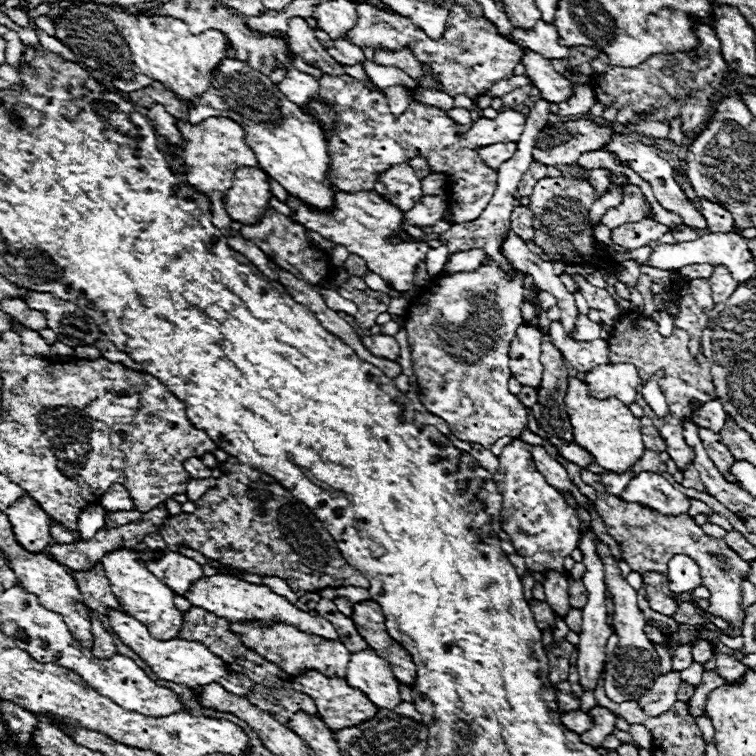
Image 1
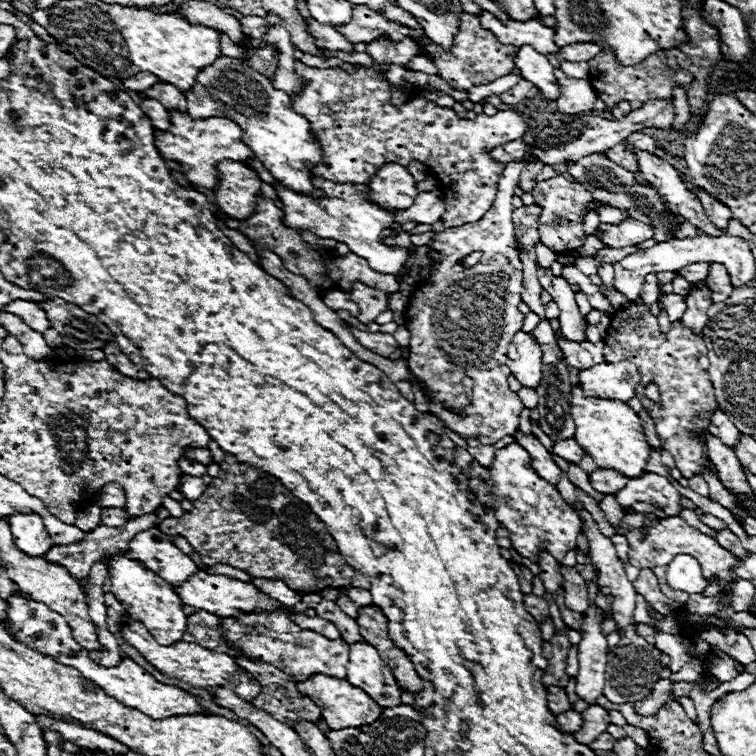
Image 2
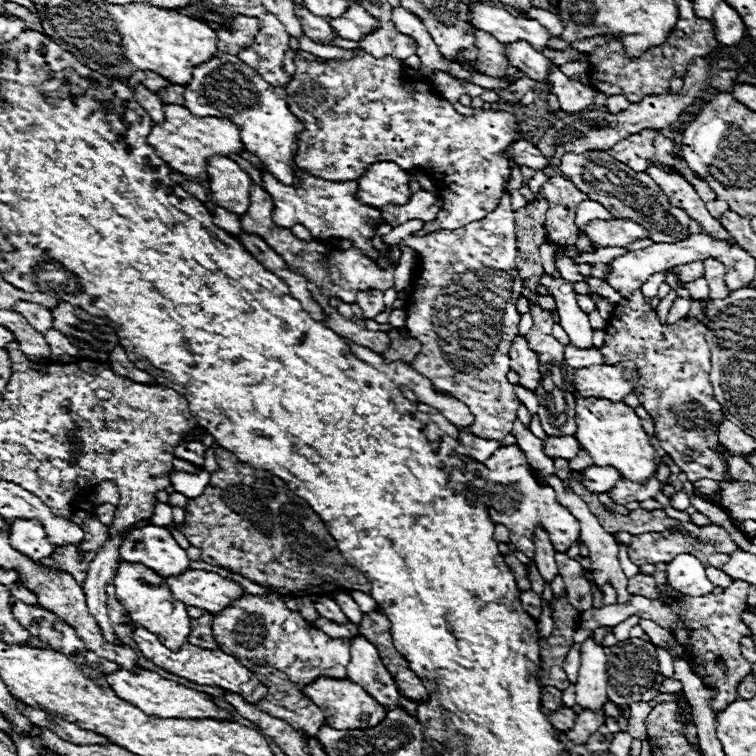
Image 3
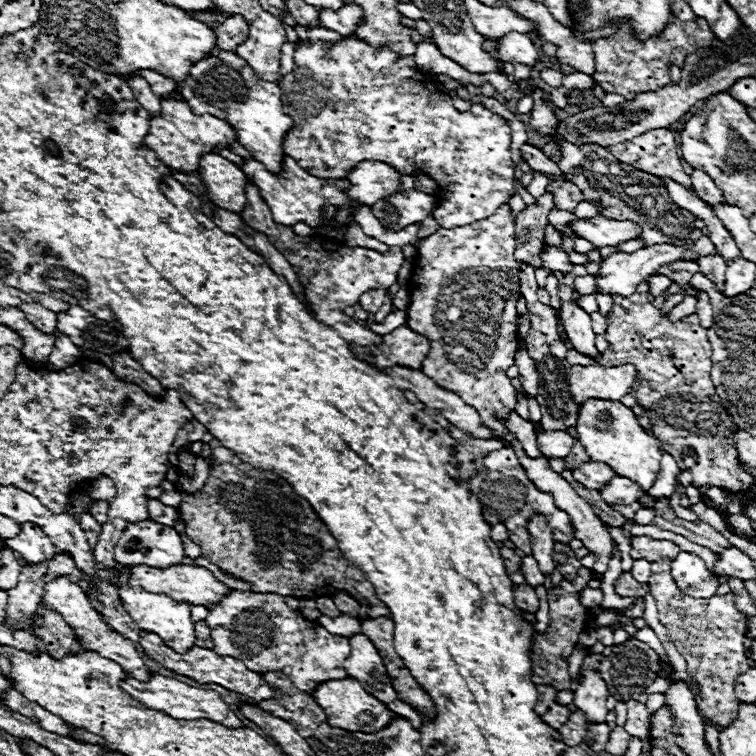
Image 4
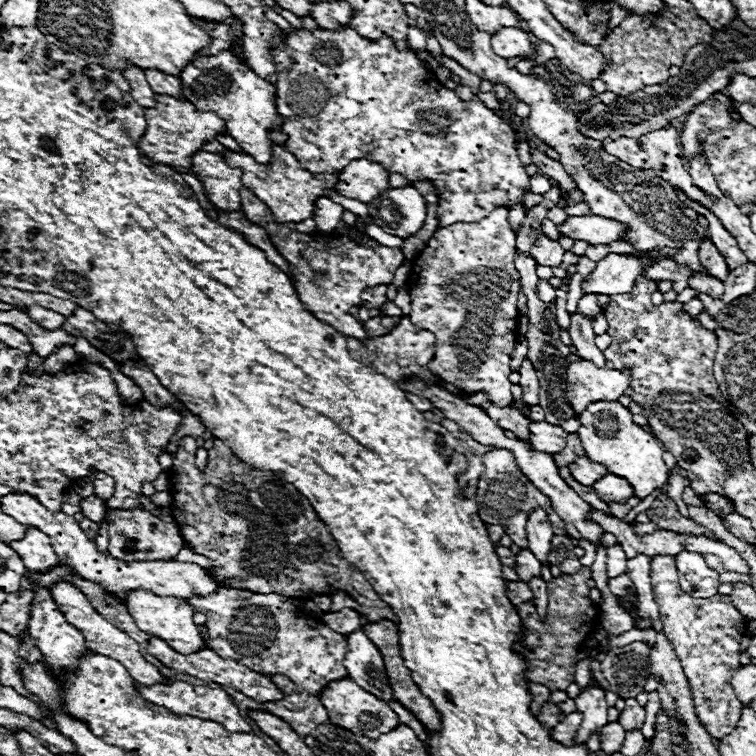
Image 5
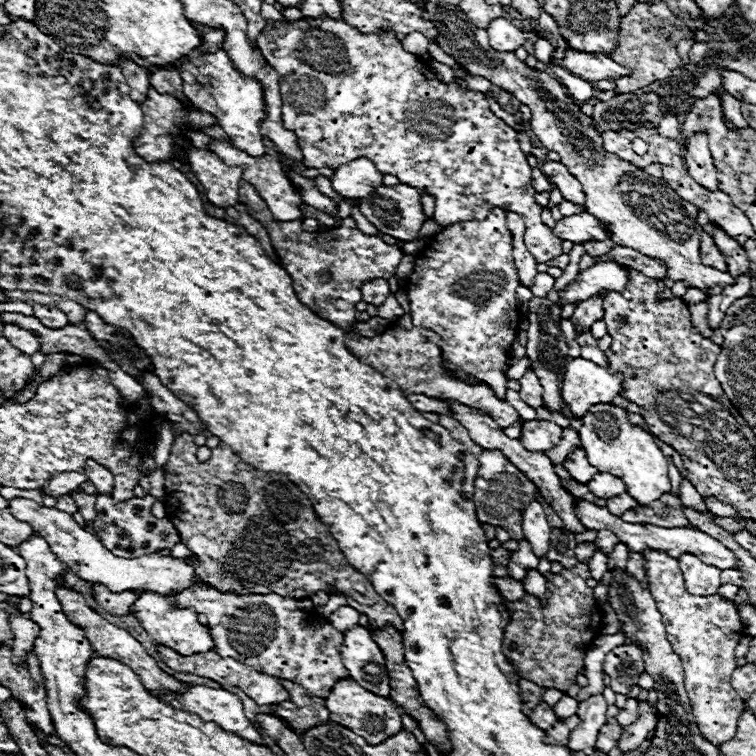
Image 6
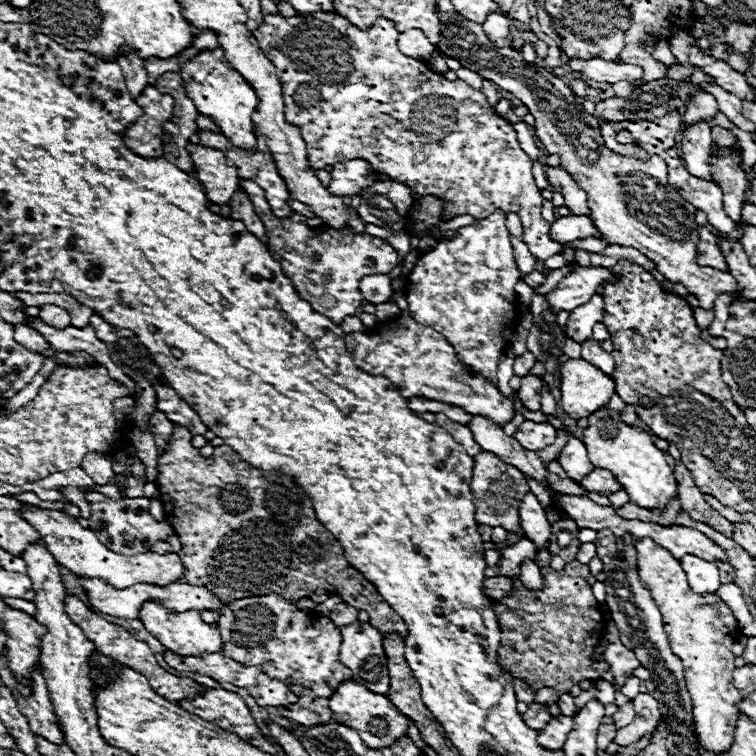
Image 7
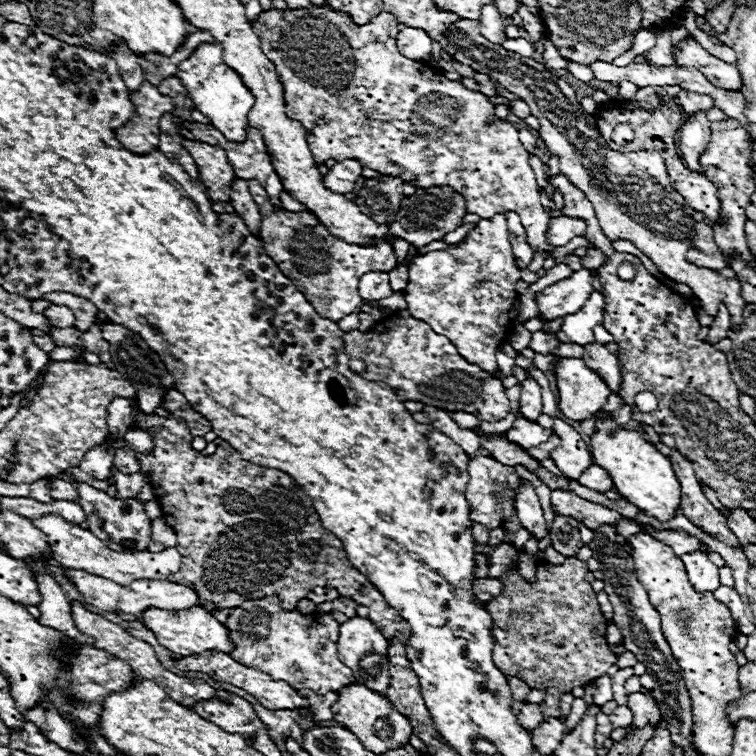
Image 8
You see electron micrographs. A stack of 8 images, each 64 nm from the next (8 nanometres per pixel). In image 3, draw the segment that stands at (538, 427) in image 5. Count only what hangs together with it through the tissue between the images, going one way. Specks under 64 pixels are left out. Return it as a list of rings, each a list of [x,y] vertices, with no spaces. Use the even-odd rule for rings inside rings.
[[[546,436],[546,440],[542,444],[544,444],[544,454],[548,454],[550,458],[564,458],[564,460],[574,458],[578,448],[580,448],[580,444],[578,444],[578,440],[574,436],[572,438]]]

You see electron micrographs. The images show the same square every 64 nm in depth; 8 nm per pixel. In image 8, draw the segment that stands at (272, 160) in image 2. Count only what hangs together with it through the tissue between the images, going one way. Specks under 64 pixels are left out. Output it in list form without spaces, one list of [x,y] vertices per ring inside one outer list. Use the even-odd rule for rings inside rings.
[[[202,42],[188,60],[184,60],[178,66],[176,78],[180,78],[180,84],[188,90],[188,98],[194,102],[196,110],[200,110],[212,126],[216,126],[226,138],[232,138],[232,142],[244,142],[246,140],[246,126],[248,126],[248,112],[254,106],[254,96],[244,86],[240,76],[222,62],[222,44],[214,42]]]

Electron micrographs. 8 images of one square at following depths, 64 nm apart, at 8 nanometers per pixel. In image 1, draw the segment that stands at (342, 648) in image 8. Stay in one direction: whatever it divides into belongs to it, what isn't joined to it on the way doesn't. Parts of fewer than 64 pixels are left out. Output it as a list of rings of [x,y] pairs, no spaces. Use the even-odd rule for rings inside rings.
[[[370,648],[352,654],[346,682],[352,688],[362,690],[378,708],[392,710],[402,702],[398,692],[400,684],[394,678],[392,668]]]

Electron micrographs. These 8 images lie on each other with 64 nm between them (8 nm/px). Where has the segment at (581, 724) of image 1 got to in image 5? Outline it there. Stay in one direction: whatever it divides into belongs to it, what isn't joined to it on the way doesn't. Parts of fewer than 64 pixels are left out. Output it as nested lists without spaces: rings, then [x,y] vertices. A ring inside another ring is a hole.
[[[546,702],[546,704],[540,708],[540,714],[538,714],[536,718],[540,718],[540,724],[542,724],[542,726],[552,728],[552,726],[556,726],[556,722],[560,722],[564,716],[560,714],[560,710],[558,710],[556,704],[548,704],[548,702]]]

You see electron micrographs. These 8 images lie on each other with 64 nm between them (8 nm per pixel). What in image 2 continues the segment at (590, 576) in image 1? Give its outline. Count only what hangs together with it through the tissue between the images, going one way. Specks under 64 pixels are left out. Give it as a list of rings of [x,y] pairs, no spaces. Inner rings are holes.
[[[596,578],[592,584],[588,584],[588,598],[590,608],[586,610],[586,620],[582,624],[584,638],[578,644],[578,660],[580,670],[576,676],[576,696],[586,700],[588,704],[596,704],[596,700],[604,694],[604,682],[606,682],[606,662],[608,662],[608,646],[606,636],[600,634],[600,614],[602,610],[594,606],[598,584]]]

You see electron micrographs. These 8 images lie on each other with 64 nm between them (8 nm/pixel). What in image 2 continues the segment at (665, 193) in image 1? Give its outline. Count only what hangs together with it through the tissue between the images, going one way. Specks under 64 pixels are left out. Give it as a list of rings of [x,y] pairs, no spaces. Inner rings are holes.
[[[638,152],[638,162],[640,162],[640,172],[658,190],[660,198],[664,200],[670,212],[682,214],[686,222],[692,222],[706,234],[724,234],[708,220],[698,196],[686,188],[686,182],[680,178],[674,166],[648,152]]]

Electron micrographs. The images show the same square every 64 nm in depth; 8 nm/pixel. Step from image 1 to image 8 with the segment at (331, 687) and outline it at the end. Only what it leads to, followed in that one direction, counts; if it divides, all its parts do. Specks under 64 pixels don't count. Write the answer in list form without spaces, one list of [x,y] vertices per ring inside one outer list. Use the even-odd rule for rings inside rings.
[[[360,684],[344,686],[344,690],[338,690],[338,694],[340,694],[338,702],[332,704],[334,720],[344,724],[348,730],[352,730],[360,738],[364,748],[368,748],[376,754],[384,754],[392,748],[396,750],[396,746],[404,746],[410,742],[412,726],[410,726],[408,718],[402,716],[384,696],[380,696]]]

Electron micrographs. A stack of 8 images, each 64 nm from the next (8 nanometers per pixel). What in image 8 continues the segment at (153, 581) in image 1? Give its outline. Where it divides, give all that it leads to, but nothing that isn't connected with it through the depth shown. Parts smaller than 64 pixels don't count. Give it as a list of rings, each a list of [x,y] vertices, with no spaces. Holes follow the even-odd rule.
[[[192,606],[188,610],[144,610],[142,614],[142,622],[148,626],[148,630],[152,630],[158,638],[158,642],[172,650],[172,654],[176,656],[192,656],[192,654],[202,654],[204,650],[224,650],[224,652],[232,652],[234,644],[230,640],[230,630],[218,622],[210,612],[206,612],[202,606]]]

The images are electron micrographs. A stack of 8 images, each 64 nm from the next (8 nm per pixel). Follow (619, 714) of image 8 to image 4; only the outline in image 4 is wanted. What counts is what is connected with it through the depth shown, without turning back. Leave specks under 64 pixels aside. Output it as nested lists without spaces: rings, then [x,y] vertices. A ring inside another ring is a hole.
[[[626,702],[626,704],[628,704],[628,718],[626,718],[624,730],[630,736],[638,736],[640,740],[646,740],[648,738],[648,728],[646,728],[648,710],[646,710],[646,706],[640,702]]]

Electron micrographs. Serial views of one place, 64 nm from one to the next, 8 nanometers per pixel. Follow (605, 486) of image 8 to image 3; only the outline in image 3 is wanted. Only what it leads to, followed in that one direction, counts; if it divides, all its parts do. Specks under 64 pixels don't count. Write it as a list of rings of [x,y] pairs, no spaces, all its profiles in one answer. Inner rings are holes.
[[[650,478],[650,482],[644,486],[644,484],[636,484],[636,482],[628,482],[628,480],[620,480],[616,482],[616,486],[612,488],[612,492],[608,490],[606,494],[616,502],[616,504],[630,504],[630,502],[642,502],[642,500],[648,500],[648,498],[654,498],[658,492],[666,494],[666,496],[674,496],[674,488],[672,486],[666,486],[664,490],[660,490],[660,482],[656,478]]]

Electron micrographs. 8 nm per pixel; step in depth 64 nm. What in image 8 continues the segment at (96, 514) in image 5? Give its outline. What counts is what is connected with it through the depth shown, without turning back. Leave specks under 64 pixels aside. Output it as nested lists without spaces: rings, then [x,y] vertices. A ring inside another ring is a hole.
[[[52,478],[50,480],[50,494],[54,500],[70,500],[70,502],[78,502],[78,492],[76,488],[60,478]]]

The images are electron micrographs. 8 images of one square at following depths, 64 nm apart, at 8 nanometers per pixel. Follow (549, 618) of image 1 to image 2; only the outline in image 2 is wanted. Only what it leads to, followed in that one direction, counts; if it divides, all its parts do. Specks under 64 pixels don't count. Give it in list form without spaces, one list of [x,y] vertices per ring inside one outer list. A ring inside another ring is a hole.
[[[526,594],[524,596],[524,608],[536,618],[536,622],[542,622],[548,616],[548,604],[544,598],[534,596],[534,594]]]

